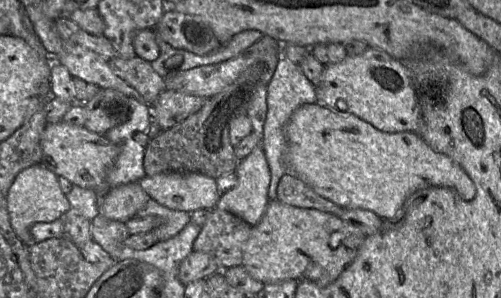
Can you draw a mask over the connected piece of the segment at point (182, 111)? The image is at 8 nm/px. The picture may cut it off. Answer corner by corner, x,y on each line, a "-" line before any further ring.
164,90
149,106
151,120
159,130
168,130
201,109
206,99
208,98
174,90

